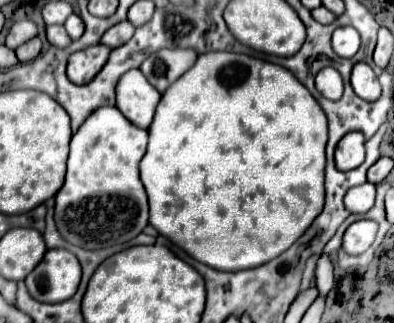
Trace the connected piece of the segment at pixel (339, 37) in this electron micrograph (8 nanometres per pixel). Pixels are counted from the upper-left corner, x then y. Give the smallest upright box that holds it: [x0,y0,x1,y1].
[332,27,360,57]

